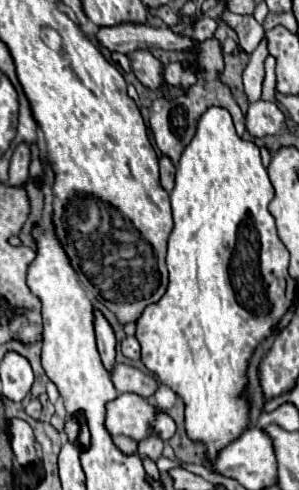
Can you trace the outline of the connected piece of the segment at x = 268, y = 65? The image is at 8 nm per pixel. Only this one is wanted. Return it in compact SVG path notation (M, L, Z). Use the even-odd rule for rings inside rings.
M267 55L265 59L265 81L263 81L263 99L275 101L275 85L277 85L277 75L275 75L275 59L273 55Z

